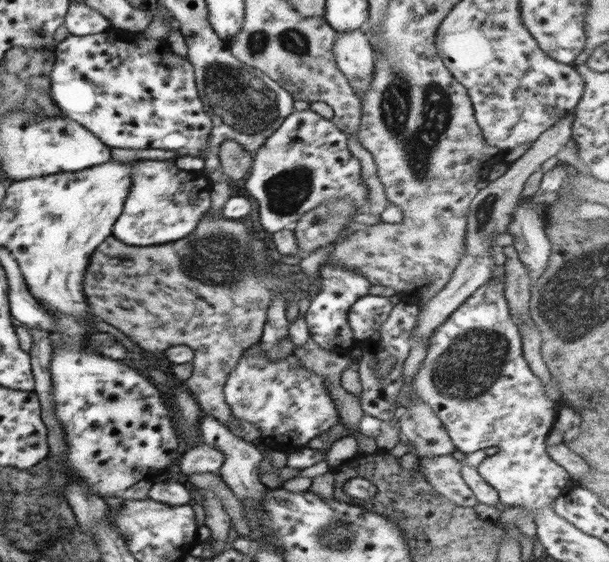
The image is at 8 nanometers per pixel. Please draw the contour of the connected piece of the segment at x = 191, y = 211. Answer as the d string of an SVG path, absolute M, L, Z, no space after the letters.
M142 160L132 165L132 182L124 208L112 225L112 236L132 246L168 244L183 239L191 233L204 213L210 209L213 182L204 170L185 171L176 166L175 160Z

